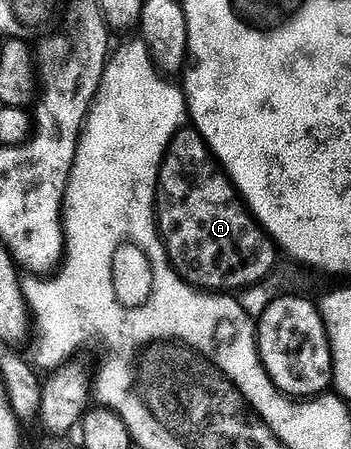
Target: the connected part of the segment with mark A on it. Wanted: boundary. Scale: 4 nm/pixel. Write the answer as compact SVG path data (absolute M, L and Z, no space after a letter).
M194 128L177 130L164 153L156 191L156 224L173 270L189 286L201 291L220 292L225 289L223 286L244 286L266 277L276 264L276 243L252 215L232 179L216 161L204 137Z

